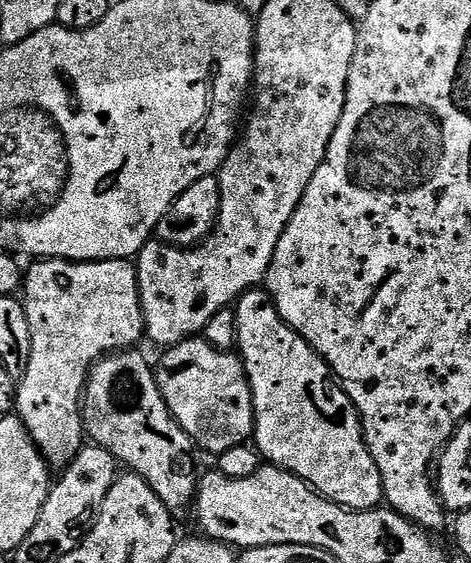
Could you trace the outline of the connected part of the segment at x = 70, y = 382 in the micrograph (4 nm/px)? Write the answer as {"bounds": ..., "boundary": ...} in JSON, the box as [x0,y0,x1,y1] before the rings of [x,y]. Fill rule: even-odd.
{"bounds":[16,259,146,470],"boundary":[[[39,259],[30,269],[24,272],[24,303],[28,314],[28,330],[32,330],[32,354],[28,358],[28,370],[22,380],[16,384],[16,415],[22,421],[22,425],[28,430],[34,445],[42,452],[47,464],[61,470],[67,464],[73,462],[76,454],[84,447],[84,425],[82,422],[82,409],[80,401],[86,391],[86,382],[90,379],[90,369],[103,359],[107,354],[113,354],[119,350],[130,350],[135,347],[138,339],[143,339],[146,323],[142,313],[140,302],[140,290],[138,289],[138,270],[130,260],[91,260],[89,262],[75,262],[72,260]]]}

